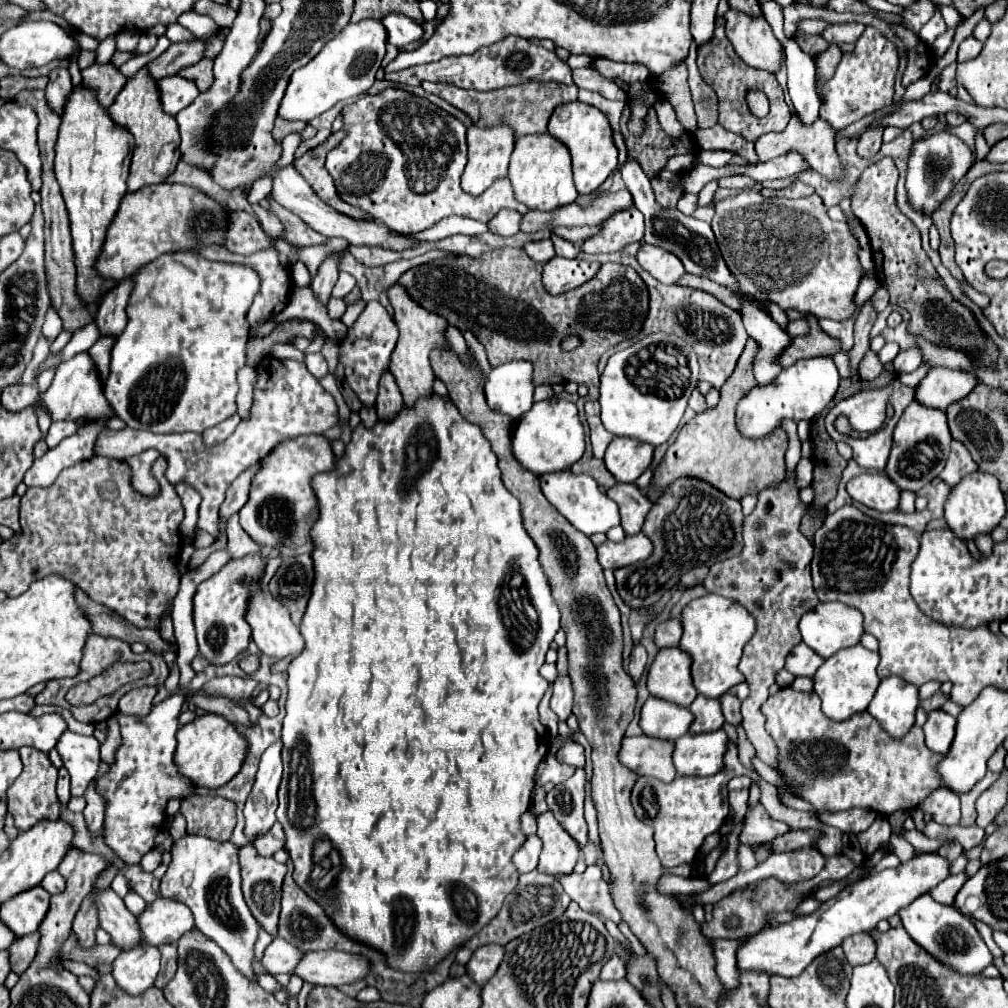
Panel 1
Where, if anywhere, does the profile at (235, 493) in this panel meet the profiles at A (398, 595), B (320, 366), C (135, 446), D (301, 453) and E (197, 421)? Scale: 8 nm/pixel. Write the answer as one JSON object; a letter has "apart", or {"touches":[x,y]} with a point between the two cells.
{"A":"apart","B":"apart","C":{"touches":[229,486]},"D":{"touches":[249,489]},"E":"apart"}

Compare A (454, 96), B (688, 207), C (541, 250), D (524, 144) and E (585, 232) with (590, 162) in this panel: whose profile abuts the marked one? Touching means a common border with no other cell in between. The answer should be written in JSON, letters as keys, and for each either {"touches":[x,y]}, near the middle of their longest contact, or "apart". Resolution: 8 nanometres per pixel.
{"A":{"touches":[554,109]},"B":"apart","C":"apart","D":{"touches":[570,159]},"E":"apart"}

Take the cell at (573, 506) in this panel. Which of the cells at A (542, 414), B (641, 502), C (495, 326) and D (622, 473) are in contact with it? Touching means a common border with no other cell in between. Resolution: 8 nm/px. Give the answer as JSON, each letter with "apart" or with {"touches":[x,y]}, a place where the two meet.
{"A":{"touches":[554,472]},"B":{"touches":[616,504]},"C":{"touches":[590,476]},"D":"apart"}

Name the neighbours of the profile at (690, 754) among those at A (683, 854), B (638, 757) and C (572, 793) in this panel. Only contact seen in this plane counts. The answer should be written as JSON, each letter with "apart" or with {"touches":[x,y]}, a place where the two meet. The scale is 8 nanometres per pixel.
{"A":{"touches":[711,774]},"B":{"touches":[672,760]},"C":"apart"}

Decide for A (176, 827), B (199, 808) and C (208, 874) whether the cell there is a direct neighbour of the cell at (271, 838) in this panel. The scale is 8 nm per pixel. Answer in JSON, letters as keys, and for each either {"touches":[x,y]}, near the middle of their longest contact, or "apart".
{"A":"apart","B":"apart","C":"apart"}

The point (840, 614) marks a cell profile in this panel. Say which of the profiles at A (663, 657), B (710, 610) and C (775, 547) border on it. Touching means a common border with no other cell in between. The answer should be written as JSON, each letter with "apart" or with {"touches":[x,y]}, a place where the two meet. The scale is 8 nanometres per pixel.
{"A":"apart","B":"apart","C":{"touches":[800,619]}}

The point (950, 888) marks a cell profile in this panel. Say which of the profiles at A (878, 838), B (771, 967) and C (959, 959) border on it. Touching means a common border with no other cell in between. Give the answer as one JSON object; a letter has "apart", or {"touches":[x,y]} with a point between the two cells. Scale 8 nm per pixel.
{"A":"apart","B":{"touches":[940,882]},"C":{"touches":[939,901]}}

